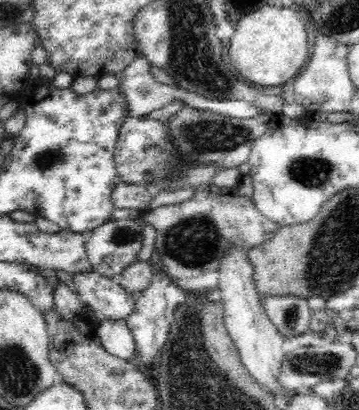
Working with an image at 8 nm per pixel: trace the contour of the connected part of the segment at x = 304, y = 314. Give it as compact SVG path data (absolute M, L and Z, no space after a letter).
M267 295L262 303L267 317L284 338L310 335L311 311L306 298L295 295Z

